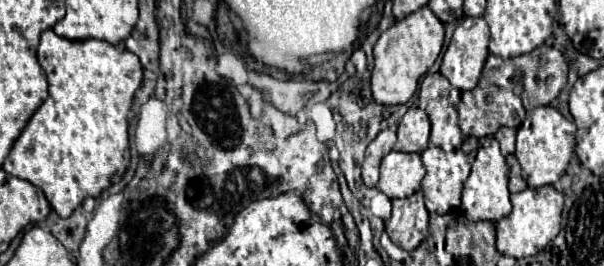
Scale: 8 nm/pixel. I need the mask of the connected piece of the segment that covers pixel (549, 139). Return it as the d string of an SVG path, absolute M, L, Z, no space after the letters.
M553 106L535 108L531 116L527 116L525 122L517 128L517 150L514 153L521 164L523 178L528 187L539 188L557 182L569 166L573 148L575 148L575 124L563 118L561 112Z

